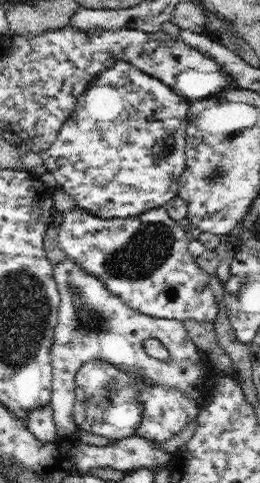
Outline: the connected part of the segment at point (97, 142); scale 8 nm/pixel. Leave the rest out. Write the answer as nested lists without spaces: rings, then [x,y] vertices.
[[[116,60],[109,67],[103,66],[101,73],[95,75],[95,79],[87,85],[87,89],[79,95],[75,105],[75,111],[71,117],[61,125],[56,140],[49,145],[47,151],[41,151],[40,157],[43,158],[47,171],[53,173],[57,188],[63,189],[68,193],[76,203],[76,207],[81,207],[90,211],[97,217],[109,219],[112,217],[137,217],[149,209],[164,206],[178,196],[178,179],[181,177],[186,166],[186,127],[188,122],[188,109],[190,102],[183,99],[183,96],[177,94],[173,88],[163,83],[161,80],[154,79],[153,76],[141,71],[139,68],[127,64],[123,60]]]

